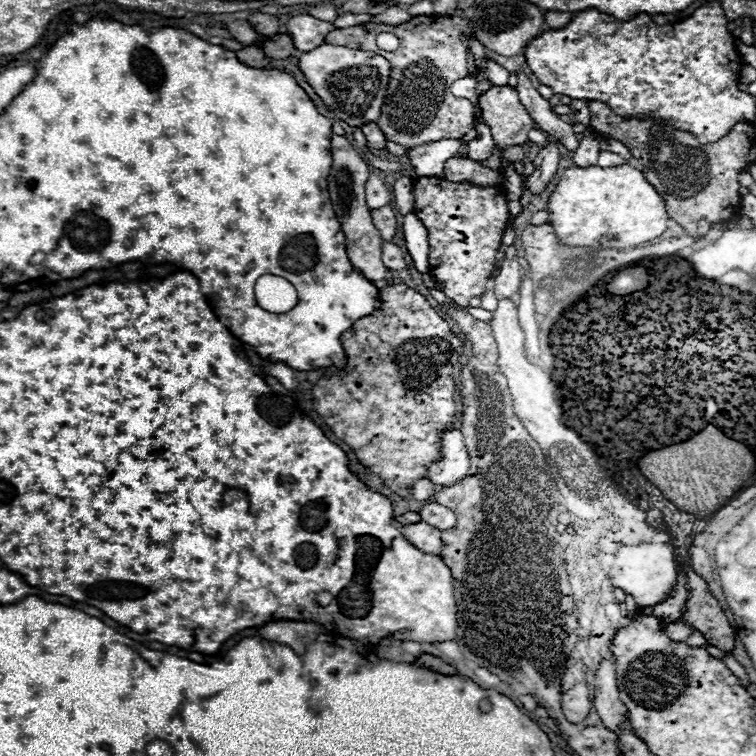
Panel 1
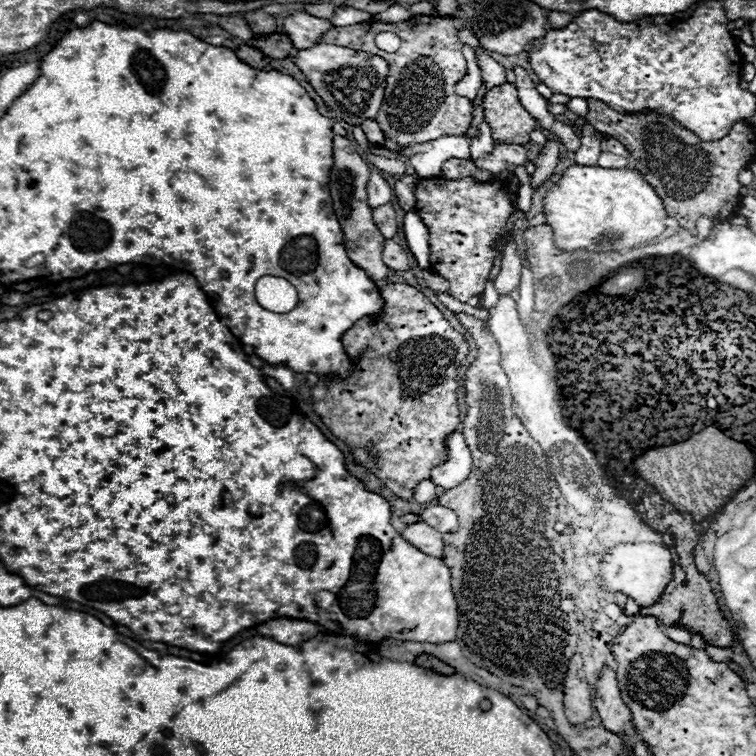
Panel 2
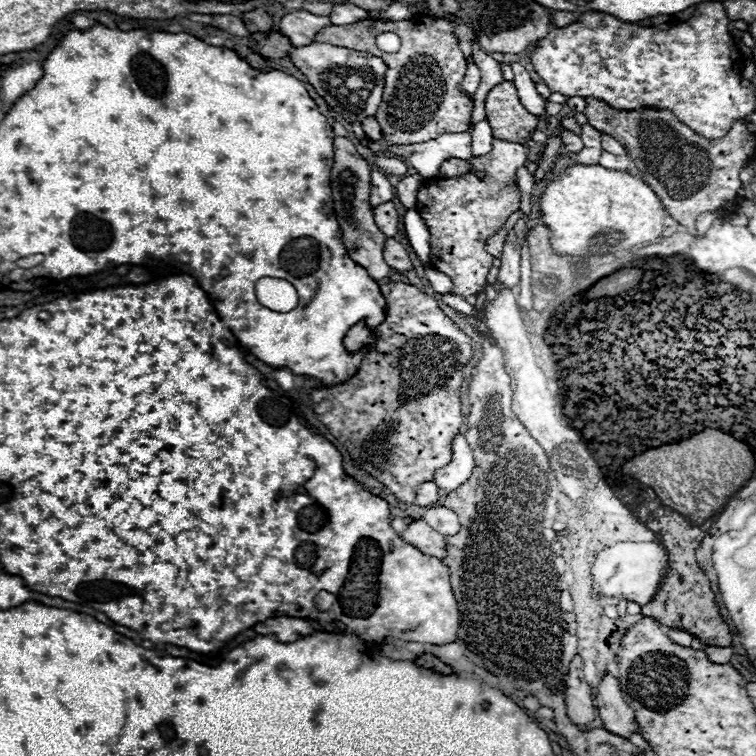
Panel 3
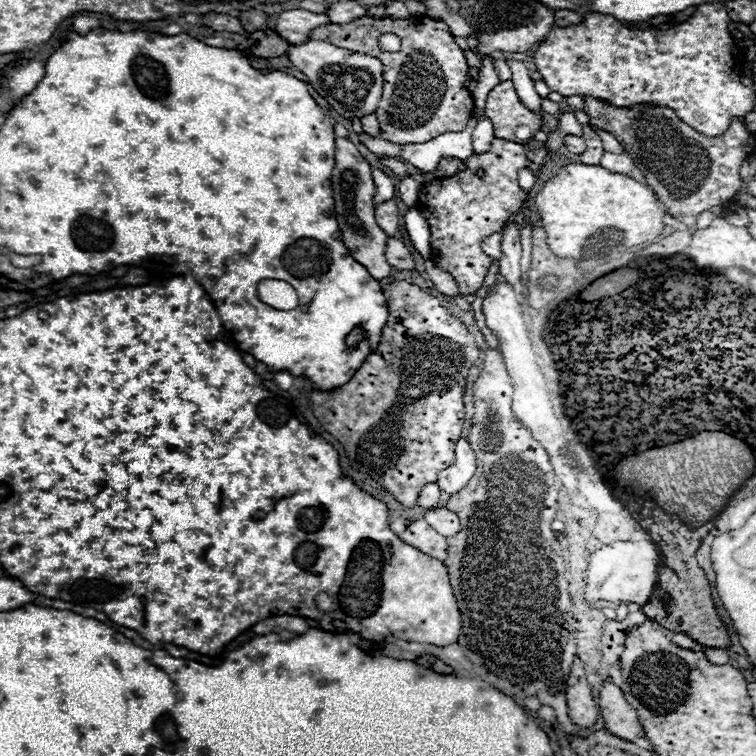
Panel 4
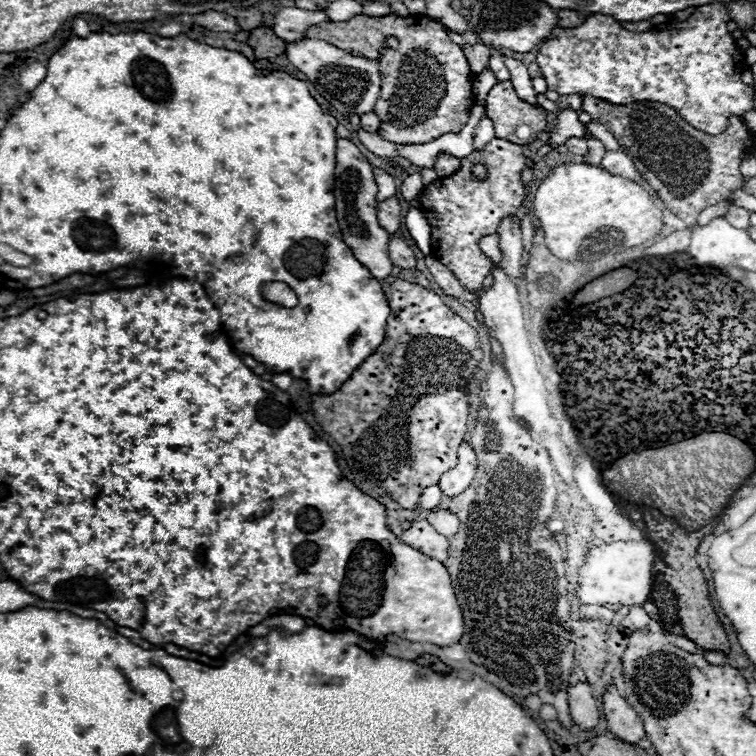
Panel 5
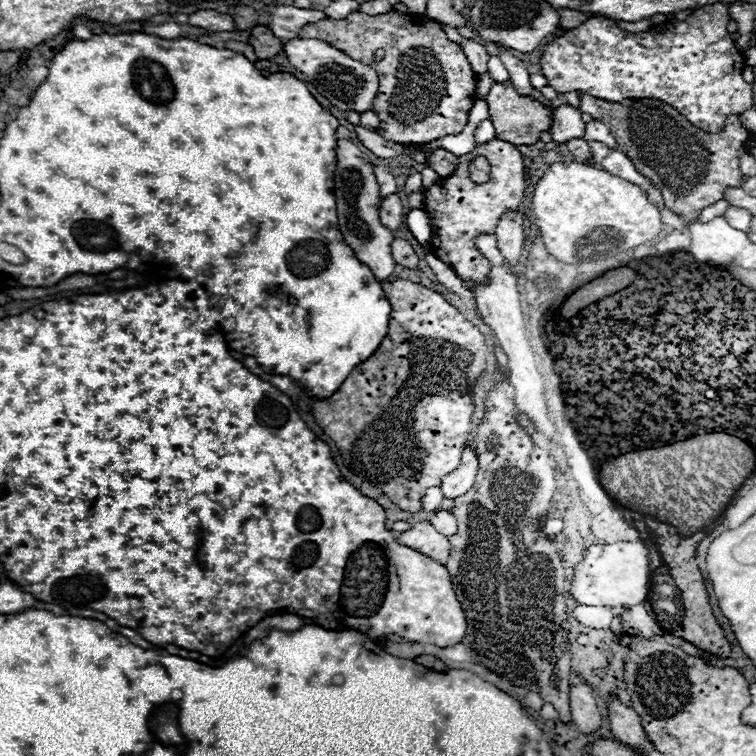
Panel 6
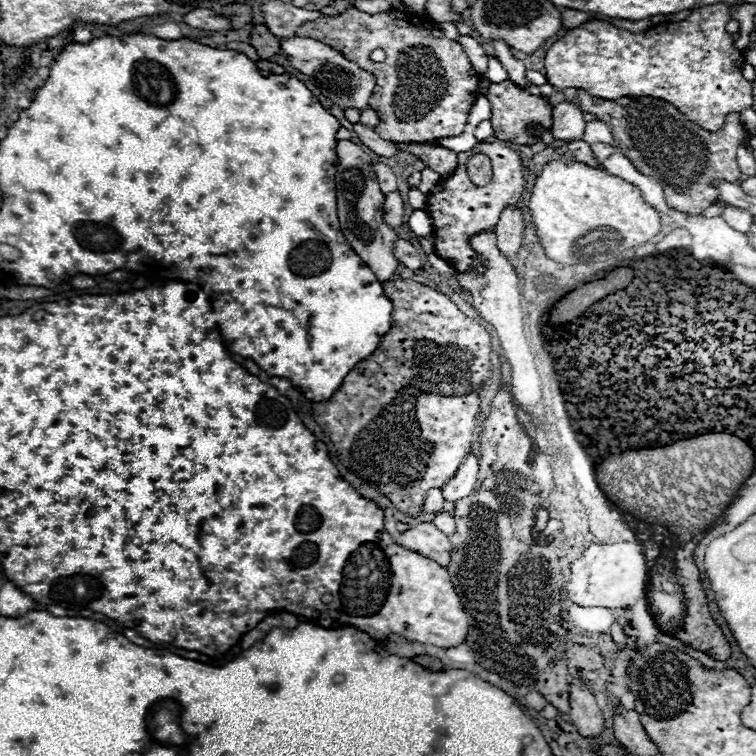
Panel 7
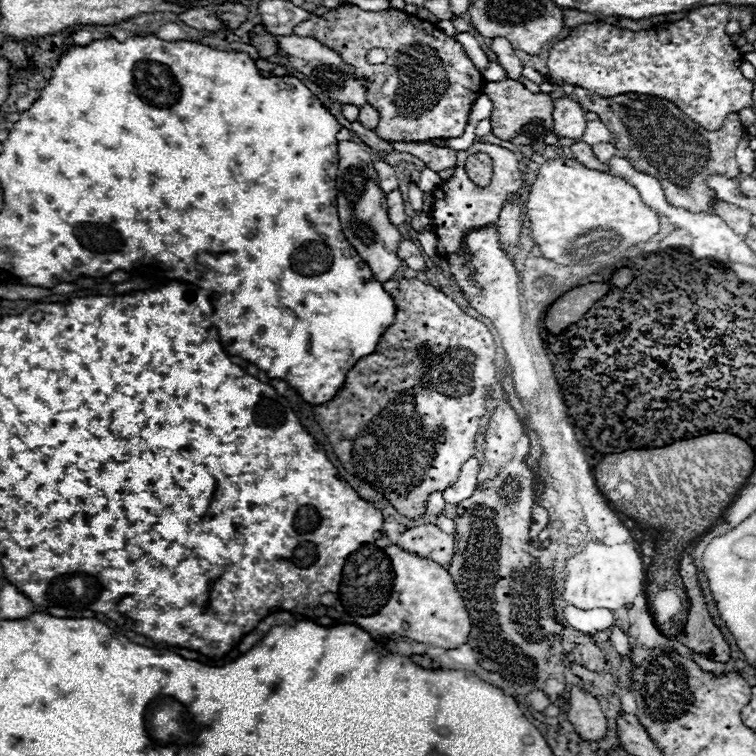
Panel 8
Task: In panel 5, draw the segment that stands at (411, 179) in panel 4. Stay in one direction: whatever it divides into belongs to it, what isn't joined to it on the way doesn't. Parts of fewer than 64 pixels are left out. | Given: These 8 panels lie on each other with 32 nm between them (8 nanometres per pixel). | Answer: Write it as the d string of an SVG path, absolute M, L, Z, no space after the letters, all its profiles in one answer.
M416 172L416 174L410 174L410 176L404 180L400 192L402 192L402 196L410 202L416 194L422 192L422 188L424 188L424 184L422 184L422 176Z

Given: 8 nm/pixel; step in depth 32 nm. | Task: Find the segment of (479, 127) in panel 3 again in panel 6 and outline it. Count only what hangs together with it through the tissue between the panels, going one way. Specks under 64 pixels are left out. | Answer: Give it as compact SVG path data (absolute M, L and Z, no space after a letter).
M482 120L474 132L474 138L476 138L476 144L486 144L494 138L494 126L490 120Z

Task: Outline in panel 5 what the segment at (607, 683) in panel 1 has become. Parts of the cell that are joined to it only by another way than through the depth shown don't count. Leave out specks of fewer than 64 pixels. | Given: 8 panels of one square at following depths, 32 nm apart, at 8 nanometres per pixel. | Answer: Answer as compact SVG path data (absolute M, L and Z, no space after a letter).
M612 686L604 694L604 714L608 720L608 730L622 742L638 744L646 738L646 732L642 728L640 716L634 712L634 708L618 694L618 690Z

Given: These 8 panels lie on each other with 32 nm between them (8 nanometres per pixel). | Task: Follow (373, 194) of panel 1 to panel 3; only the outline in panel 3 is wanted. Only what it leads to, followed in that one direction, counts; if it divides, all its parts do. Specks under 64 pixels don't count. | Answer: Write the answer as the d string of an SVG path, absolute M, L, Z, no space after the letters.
M380 170L372 172L372 184L374 184L374 190L370 196L372 206L378 206L382 202L390 202L394 198L394 188L392 188L390 180Z

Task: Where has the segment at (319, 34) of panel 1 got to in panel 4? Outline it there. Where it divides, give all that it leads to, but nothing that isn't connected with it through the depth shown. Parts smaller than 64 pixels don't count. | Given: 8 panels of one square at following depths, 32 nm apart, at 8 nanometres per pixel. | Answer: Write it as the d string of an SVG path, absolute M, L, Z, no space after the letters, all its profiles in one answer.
M292 8L292 10L284 10L278 20L276 20L276 34L286 38L290 44L302 44L306 40L310 40L310 30L326 24L328 14L314 14L310 10L300 10L300 8Z

